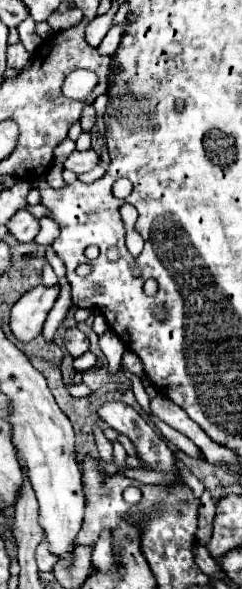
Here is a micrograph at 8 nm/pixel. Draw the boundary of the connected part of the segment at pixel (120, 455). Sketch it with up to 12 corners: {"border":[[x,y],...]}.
{"border":[[113,443],[113,462],[105,464],[107,475],[122,472],[127,454],[123,446]]}

